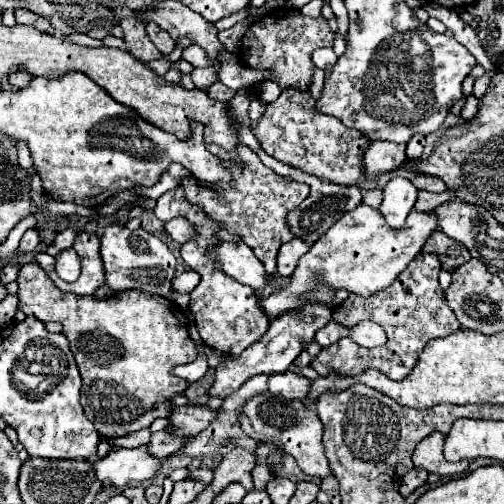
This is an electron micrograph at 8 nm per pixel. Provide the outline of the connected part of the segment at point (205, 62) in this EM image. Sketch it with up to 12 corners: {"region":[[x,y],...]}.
{"region":[[199,45],[183,49],[183,59],[193,67],[211,67],[211,59]]}

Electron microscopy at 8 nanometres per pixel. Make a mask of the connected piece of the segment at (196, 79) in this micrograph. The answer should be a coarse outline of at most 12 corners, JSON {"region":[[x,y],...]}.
{"region":[[193,69],[191,79],[205,91],[218,80],[215,69]]}

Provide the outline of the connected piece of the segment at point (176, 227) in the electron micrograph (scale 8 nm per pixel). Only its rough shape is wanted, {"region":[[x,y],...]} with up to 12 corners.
{"region":[[183,217],[167,223],[169,233],[177,243],[191,237],[191,225]]}

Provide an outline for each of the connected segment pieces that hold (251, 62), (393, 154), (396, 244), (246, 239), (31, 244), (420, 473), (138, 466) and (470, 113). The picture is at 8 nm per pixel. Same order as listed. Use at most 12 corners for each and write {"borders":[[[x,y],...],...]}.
{"borders":[[[277,9],[241,39],[241,61],[309,91],[311,53],[333,47],[323,17]],[[371,141],[365,149],[365,177],[395,171],[405,157],[405,143]],[[361,203],[259,301],[299,315],[321,283],[359,297],[391,285],[435,229],[415,209],[391,229]],[[245,145],[231,185],[183,181],[187,201],[243,237],[275,281],[293,239],[285,221],[309,195]],[[27,229],[19,243],[21,253],[35,251],[39,235]],[[411,469],[399,493],[407,497],[427,481],[427,471]],[[145,445],[113,449],[95,461],[97,479],[113,487],[149,481],[161,461]],[[473,95],[466,97],[461,117],[470,121],[478,111],[479,100]]]}

